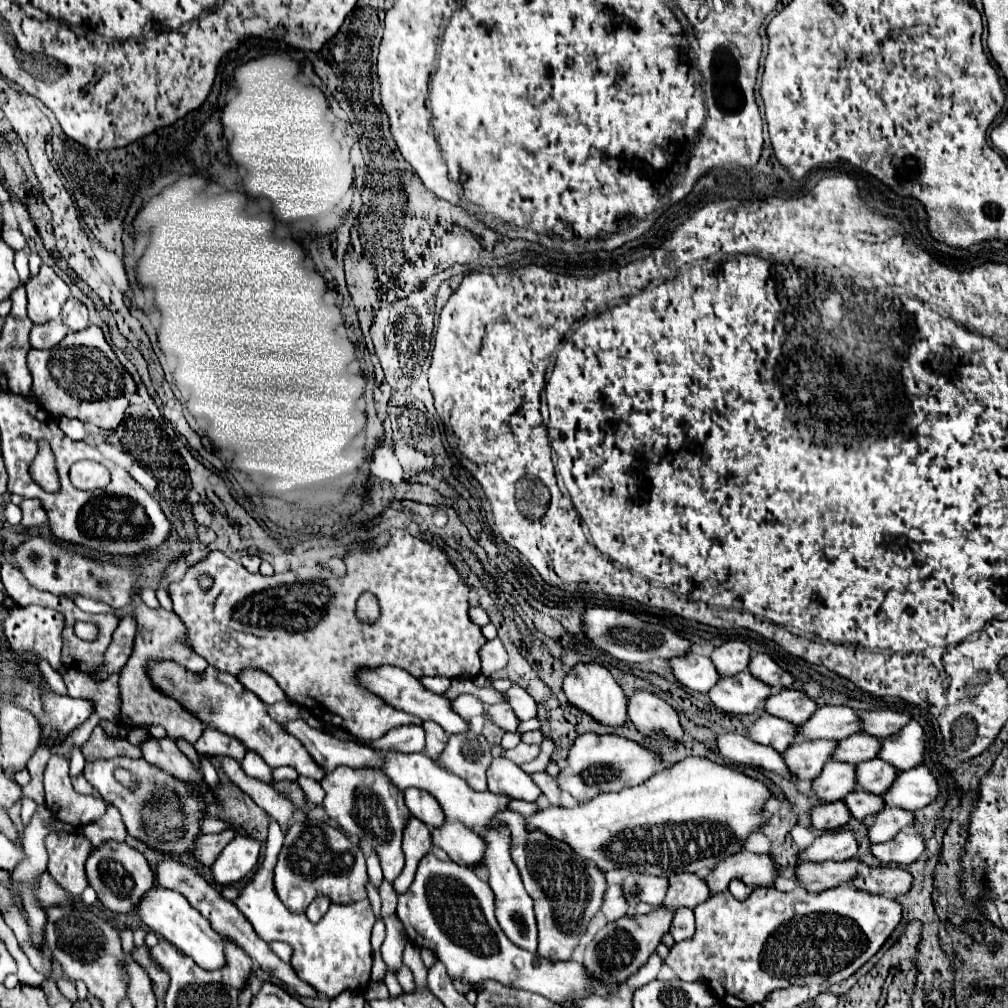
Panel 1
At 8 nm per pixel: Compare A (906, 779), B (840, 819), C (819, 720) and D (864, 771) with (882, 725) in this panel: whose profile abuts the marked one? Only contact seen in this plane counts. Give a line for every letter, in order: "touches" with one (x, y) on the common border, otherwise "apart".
A: apart
B: apart
C: touches (859, 720)
D: apart

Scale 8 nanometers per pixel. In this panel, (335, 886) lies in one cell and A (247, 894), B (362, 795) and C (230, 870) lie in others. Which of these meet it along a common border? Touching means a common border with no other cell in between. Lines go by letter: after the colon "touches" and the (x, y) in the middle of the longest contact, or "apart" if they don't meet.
A: touches (273, 883)
B: touches (344, 833)
C: apart

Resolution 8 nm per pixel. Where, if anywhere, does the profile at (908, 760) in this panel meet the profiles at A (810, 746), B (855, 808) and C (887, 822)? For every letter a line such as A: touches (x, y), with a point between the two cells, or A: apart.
A: apart
B: apart
C: apart

